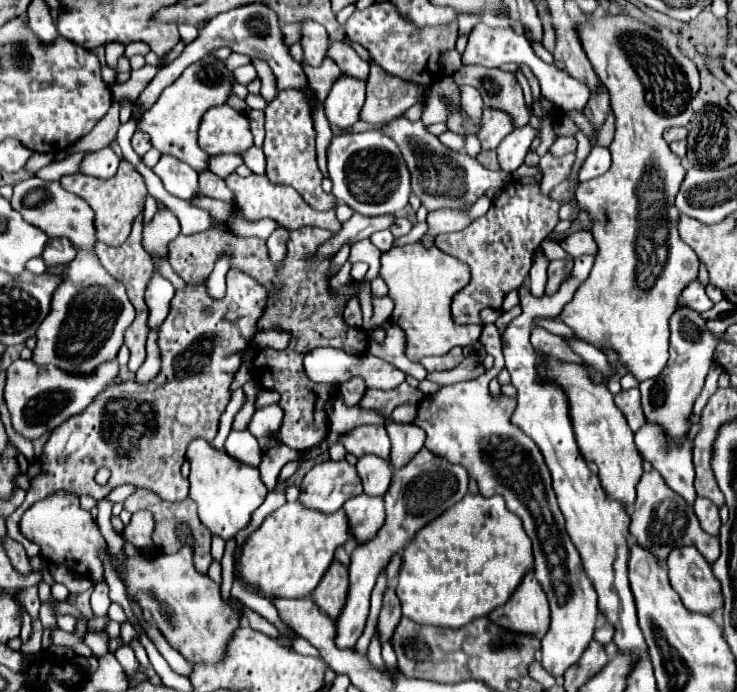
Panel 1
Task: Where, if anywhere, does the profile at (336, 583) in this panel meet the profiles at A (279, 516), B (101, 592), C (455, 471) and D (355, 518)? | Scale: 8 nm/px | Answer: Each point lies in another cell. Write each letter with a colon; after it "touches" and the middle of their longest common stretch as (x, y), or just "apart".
A: touches (321, 579)
B: apart
C: touches (346, 594)
D: apart

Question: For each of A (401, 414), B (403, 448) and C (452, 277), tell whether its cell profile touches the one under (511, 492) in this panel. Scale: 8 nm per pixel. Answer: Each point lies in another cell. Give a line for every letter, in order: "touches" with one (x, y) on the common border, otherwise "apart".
A: touches (415, 415)
B: touches (423, 430)
C: touches (481, 333)

